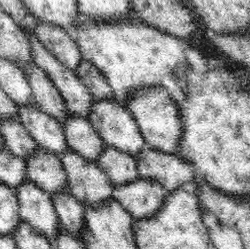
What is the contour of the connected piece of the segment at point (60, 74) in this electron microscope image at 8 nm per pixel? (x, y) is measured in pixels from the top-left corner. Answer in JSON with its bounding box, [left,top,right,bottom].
[25,34,95,119]

